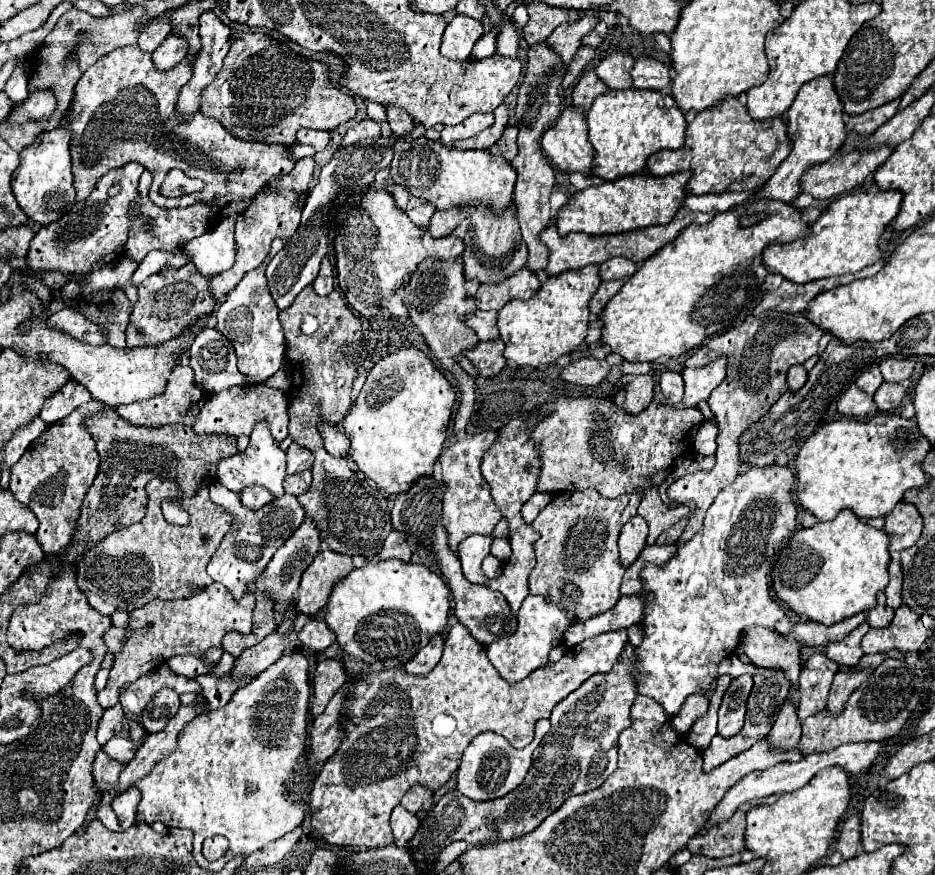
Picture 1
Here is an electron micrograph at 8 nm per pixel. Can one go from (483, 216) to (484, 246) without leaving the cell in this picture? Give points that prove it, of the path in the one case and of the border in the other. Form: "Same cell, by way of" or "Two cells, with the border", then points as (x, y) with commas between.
Same cell, by way of (484, 231)

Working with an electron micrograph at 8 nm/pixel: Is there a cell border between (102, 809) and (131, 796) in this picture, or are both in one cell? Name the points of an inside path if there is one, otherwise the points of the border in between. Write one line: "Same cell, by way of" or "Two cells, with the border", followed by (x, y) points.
Two cells, with the border (109, 802), (110, 806), (113, 808), (113, 811), (115, 812), (115, 815), (117, 816), (119, 825), (121, 825), (122, 830)

